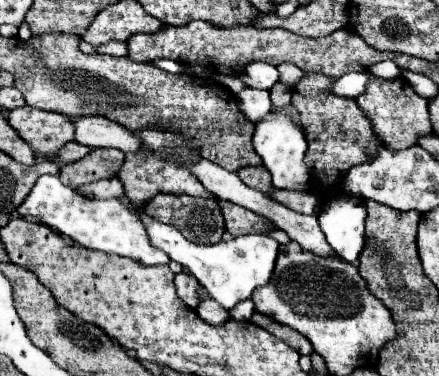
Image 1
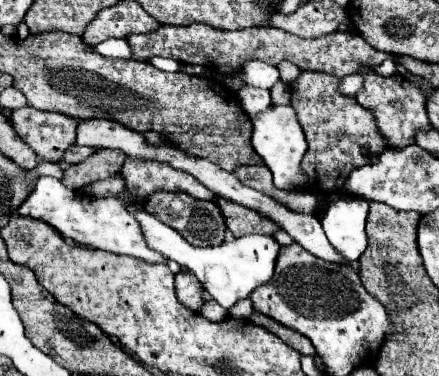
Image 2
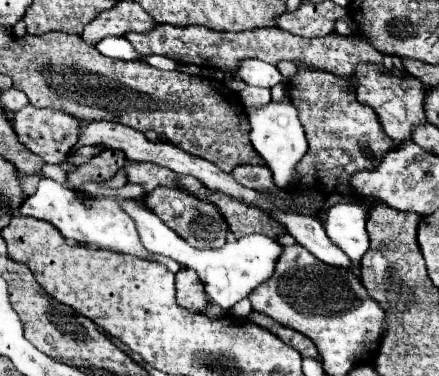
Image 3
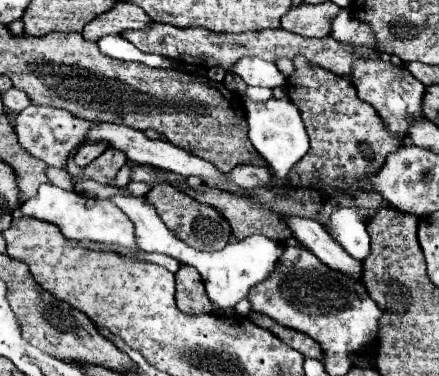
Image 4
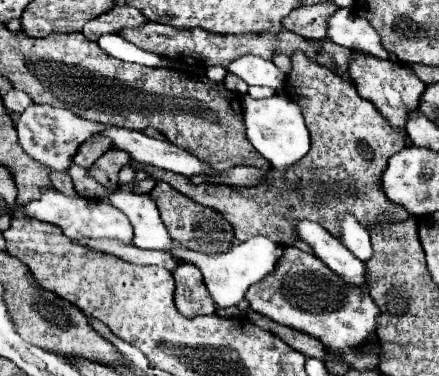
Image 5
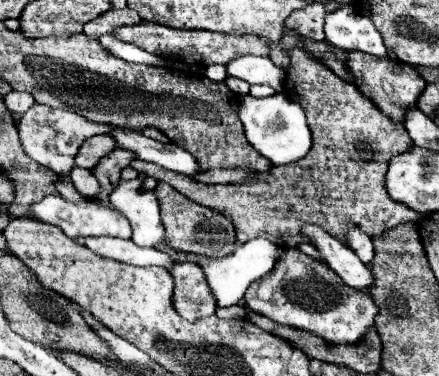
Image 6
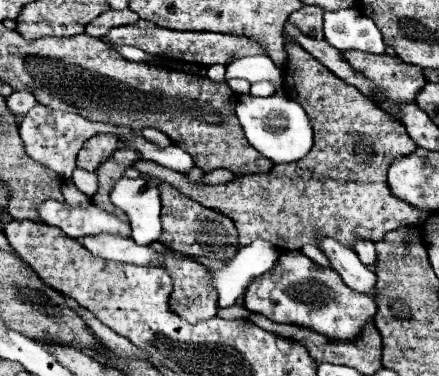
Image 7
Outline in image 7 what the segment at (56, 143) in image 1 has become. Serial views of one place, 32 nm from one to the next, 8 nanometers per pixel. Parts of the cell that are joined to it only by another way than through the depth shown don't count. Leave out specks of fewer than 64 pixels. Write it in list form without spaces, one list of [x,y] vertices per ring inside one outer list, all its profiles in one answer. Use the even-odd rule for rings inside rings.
[[[36,104],[22,120],[20,124],[20,136],[24,140],[26,152],[30,158],[34,158],[36,162],[44,164],[46,168],[58,172],[64,178],[72,176],[72,170],[76,168],[76,156],[80,152],[80,148],[84,146],[84,142],[88,138],[92,138],[98,132],[110,132],[110,134],[131,137],[136,134],[132,129],[125,126],[116,126],[112,124],[102,124],[102,122],[90,122],[78,114],[72,112],[62,112],[62,110],[52,110],[48,106]]]

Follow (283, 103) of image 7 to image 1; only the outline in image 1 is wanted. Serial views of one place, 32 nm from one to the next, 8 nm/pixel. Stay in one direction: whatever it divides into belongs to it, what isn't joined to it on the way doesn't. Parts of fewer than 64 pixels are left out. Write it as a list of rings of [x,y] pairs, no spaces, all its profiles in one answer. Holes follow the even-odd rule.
[[[274,108],[268,112],[268,116],[258,120],[254,126],[256,126],[254,138],[252,138],[254,150],[260,154],[260,158],[264,160],[264,166],[270,170],[274,186],[286,188],[286,190],[306,190],[308,182],[310,182],[310,174],[304,164],[306,138],[304,138],[302,128],[292,120],[290,110]]]

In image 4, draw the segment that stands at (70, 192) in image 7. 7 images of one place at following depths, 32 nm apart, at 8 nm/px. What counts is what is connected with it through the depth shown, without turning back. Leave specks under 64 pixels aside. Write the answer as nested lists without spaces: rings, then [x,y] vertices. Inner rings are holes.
[[[48,168],[48,178],[52,184],[56,184],[58,188],[64,188],[64,190],[74,190],[72,188],[72,178],[66,170],[60,170],[60,168]]]

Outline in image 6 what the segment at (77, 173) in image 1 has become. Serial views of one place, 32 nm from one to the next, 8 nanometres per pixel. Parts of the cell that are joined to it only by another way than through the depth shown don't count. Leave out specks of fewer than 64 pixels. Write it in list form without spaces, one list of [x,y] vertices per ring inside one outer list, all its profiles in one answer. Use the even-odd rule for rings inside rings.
[[[116,148],[110,156],[106,156],[104,160],[100,160],[100,164],[92,170],[94,176],[98,178],[100,182],[100,188],[102,188],[102,196],[104,196],[104,204],[110,206],[108,202],[108,194],[116,188],[116,184],[120,182],[120,172],[130,166],[130,162],[134,160],[136,156],[132,156],[132,152],[128,150],[122,150],[122,148]]]

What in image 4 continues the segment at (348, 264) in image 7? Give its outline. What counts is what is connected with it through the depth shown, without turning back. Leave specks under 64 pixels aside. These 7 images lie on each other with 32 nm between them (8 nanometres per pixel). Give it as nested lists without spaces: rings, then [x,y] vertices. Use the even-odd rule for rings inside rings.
[[[290,218],[290,230],[296,240],[300,240],[316,258],[320,258],[328,268],[346,274],[348,278],[362,280],[362,262],[348,256],[336,240],[326,232],[322,224],[308,218]]]

